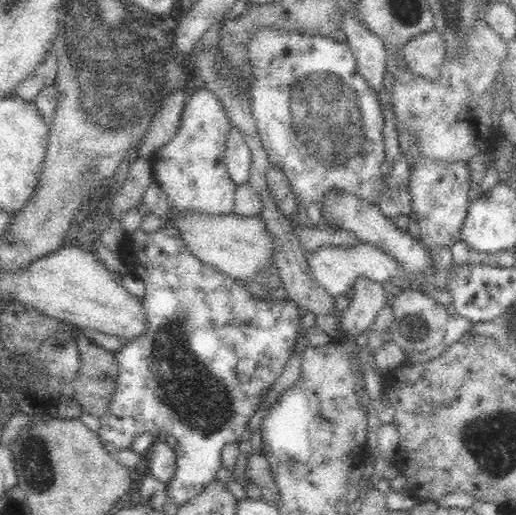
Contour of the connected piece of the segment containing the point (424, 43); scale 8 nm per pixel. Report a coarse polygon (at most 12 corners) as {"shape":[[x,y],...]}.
{"shape":[[436,29],[400,47],[408,69],[436,81],[446,55]]}

